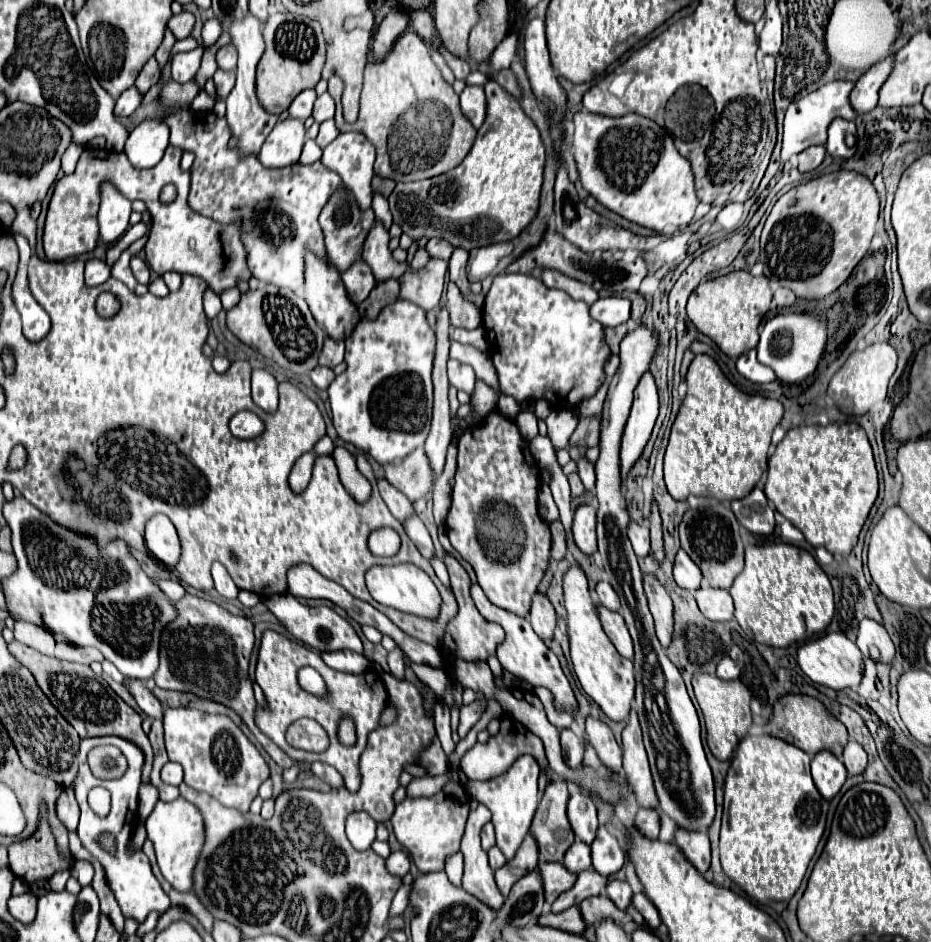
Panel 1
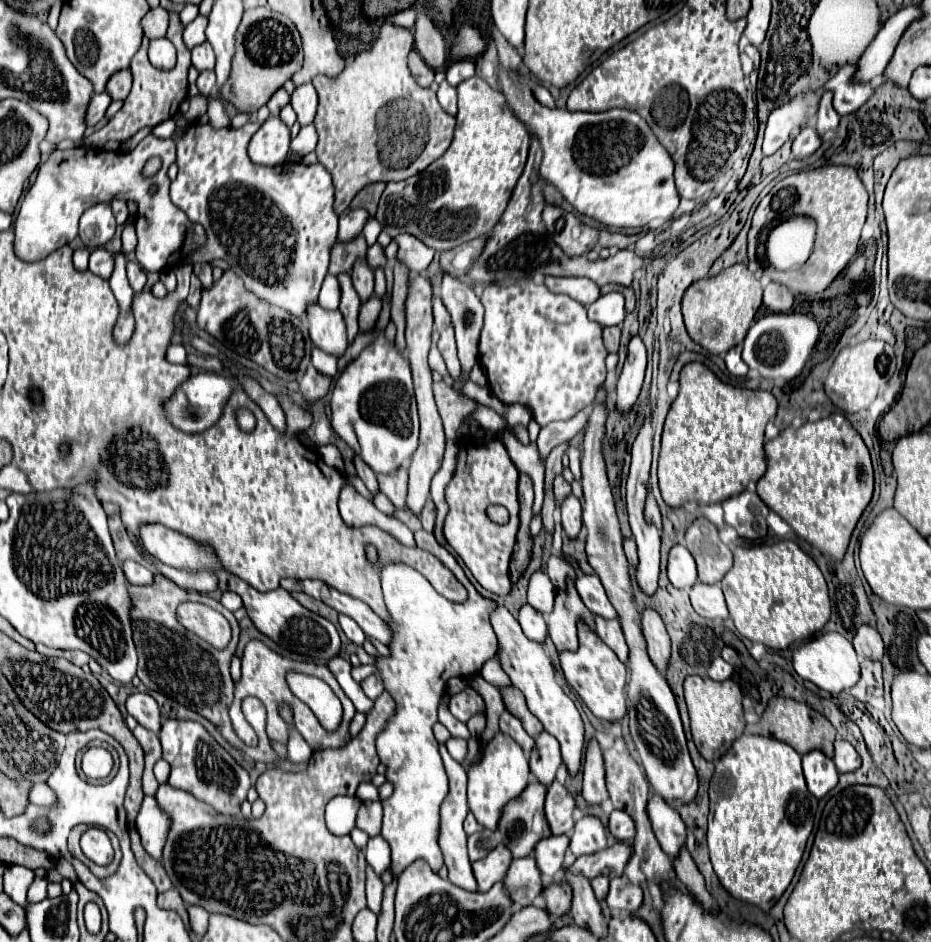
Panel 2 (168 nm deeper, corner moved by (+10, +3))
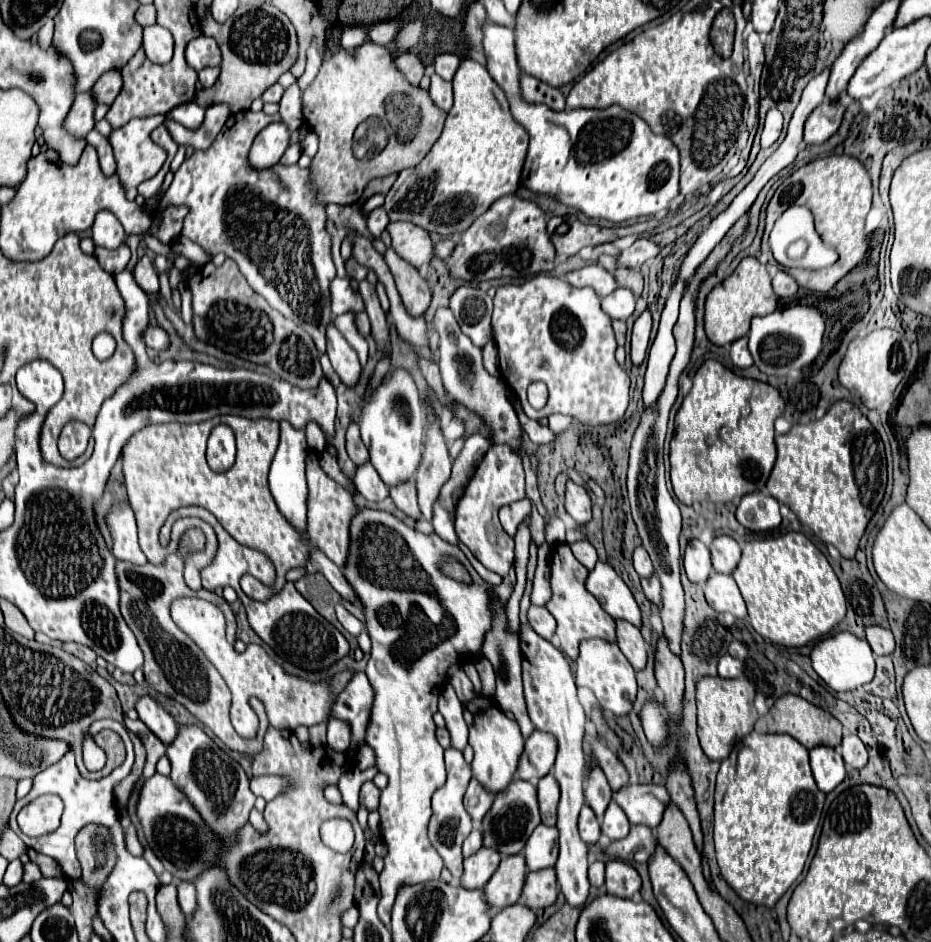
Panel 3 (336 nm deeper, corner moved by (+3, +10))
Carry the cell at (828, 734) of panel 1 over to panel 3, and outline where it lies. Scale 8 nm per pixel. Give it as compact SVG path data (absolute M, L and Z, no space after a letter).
M784 694L782 698L778 698L774 702L774 706L770 708L770 712L758 720L756 732L790 734L808 750L812 750L814 746L820 746L820 744L826 744L830 748L838 748L842 742L842 724L832 714L828 714L826 710L822 710L822 708L818 708L818 706L810 704L808 700L794 696L794 694Z

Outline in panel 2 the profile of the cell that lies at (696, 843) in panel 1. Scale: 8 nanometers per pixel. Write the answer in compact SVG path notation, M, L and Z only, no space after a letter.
M653 795L647 801L647 815L653 827L653 833L661 849L669 857L677 857L679 849L685 845L685 823L679 813L661 797Z

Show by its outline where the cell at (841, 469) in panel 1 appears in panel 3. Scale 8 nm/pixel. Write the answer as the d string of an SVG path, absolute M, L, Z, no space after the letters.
M840 400L830 406L820 422L814 420L808 424L794 424L788 434L776 436L776 446L778 460L766 482L768 492L778 502L786 504L802 524L810 526L822 542L838 548L844 558L854 558L866 524L882 502L886 488L886 462L878 456L878 436L868 418L860 414L854 404Z

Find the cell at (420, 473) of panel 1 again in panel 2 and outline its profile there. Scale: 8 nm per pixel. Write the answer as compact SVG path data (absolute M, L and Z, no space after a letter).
M399 469L391 475L377 475L379 491L389 497L389 501L395 505L395 509L405 509L405 497L407 497L407 471Z

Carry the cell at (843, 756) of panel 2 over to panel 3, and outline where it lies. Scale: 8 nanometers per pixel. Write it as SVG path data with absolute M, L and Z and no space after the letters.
M846 734L842 740L842 758L846 762L846 768L864 768L868 762L868 752L866 746L856 738L854 734Z

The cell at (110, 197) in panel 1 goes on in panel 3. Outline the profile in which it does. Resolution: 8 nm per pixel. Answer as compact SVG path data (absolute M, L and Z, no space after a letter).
M100 210L92 224L92 238L96 246L118 248L124 242L126 232L122 230L122 224L118 222L118 218L114 218L114 214L110 214L108 210Z

